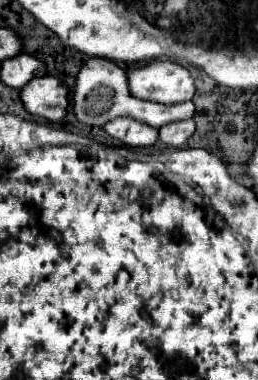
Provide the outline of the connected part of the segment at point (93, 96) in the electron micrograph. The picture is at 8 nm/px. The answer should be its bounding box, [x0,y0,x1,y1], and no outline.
[73,58,197,128]

